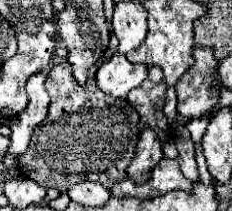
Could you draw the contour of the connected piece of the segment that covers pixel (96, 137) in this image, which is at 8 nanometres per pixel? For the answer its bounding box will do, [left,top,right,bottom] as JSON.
[19,33,141,193]

